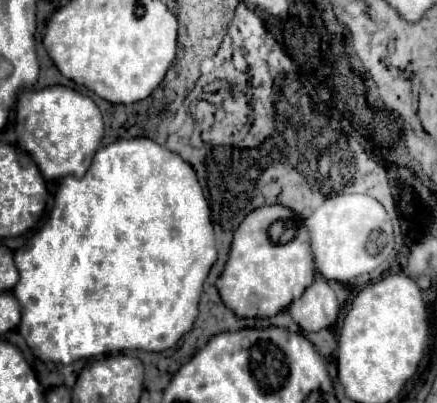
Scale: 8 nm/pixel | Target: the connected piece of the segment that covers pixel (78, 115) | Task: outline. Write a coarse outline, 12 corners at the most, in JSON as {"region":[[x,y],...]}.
{"region":[[66,86],[20,94],[18,146],[46,180],[84,176],[104,122]]}

